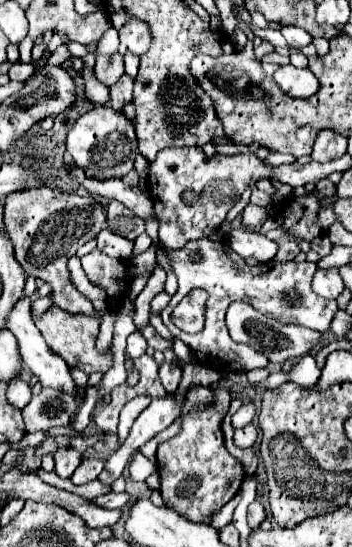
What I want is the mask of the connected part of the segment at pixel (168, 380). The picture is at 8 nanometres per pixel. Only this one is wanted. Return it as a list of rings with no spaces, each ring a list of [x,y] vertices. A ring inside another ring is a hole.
[[[166,362],[160,366],[160,380],[162,380],[162,386],[166,388],[166,392],[176,390],[178,384],[180,384],[180,378],[182,378],[182,368],[180,366],[166,364]]]

